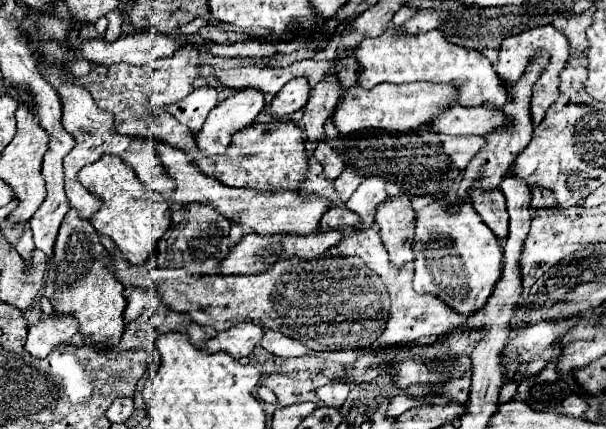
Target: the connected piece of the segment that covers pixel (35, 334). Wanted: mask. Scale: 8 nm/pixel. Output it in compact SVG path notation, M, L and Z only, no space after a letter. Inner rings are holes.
M70 314L44 316L28 330L26 350L36 358L44 358L56 346L66 344L76 332L78 332L78 322Z

